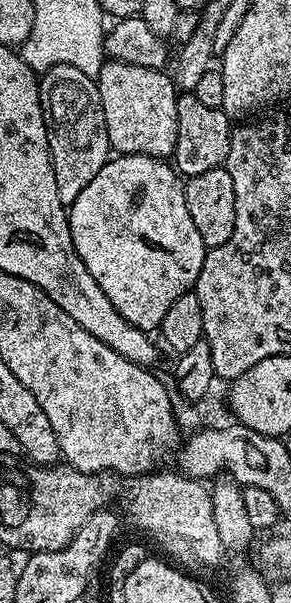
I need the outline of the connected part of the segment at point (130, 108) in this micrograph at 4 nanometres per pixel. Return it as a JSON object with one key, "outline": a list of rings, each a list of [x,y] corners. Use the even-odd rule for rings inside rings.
{"outline":[[[105,60],[95,79],[99,100],[103,104],[103,120],[107,124],[107,140],[118,155],[138,154],[168,159],[177,139],[177,95],[174,79],[165,70],[143,68]]]}

